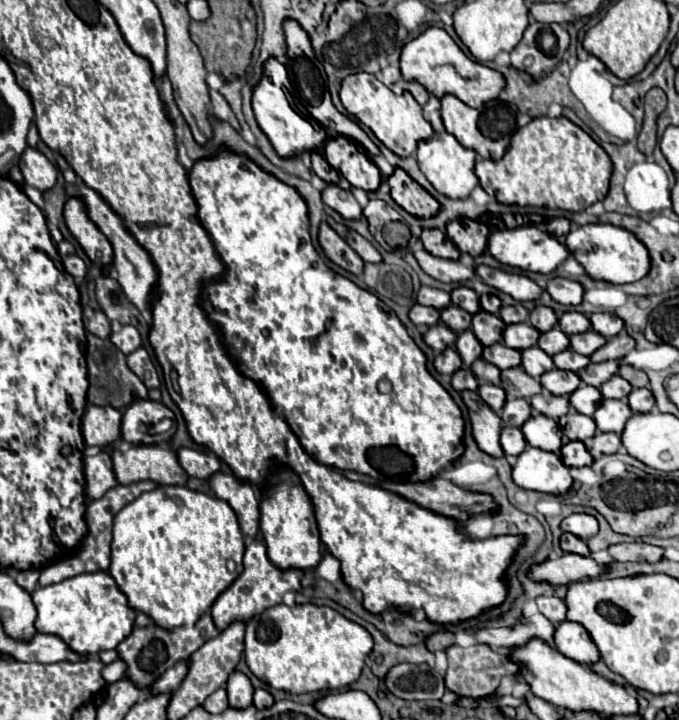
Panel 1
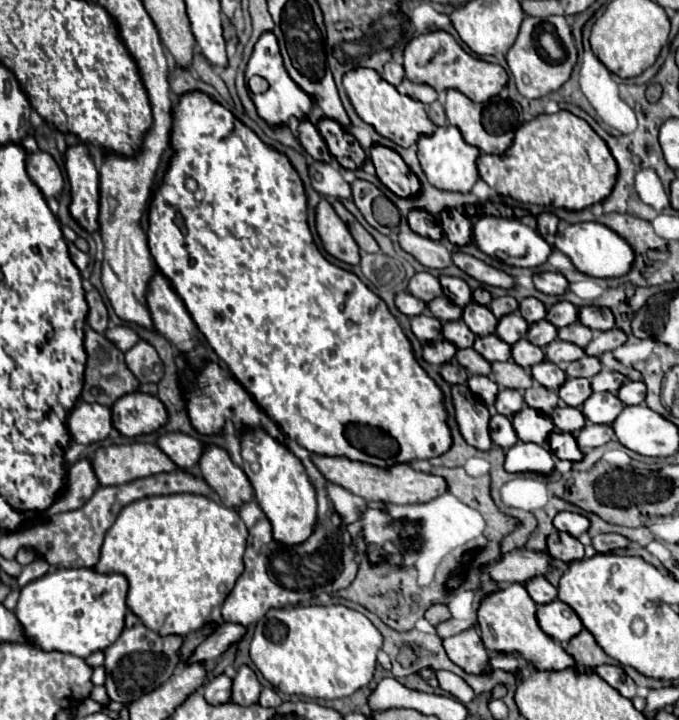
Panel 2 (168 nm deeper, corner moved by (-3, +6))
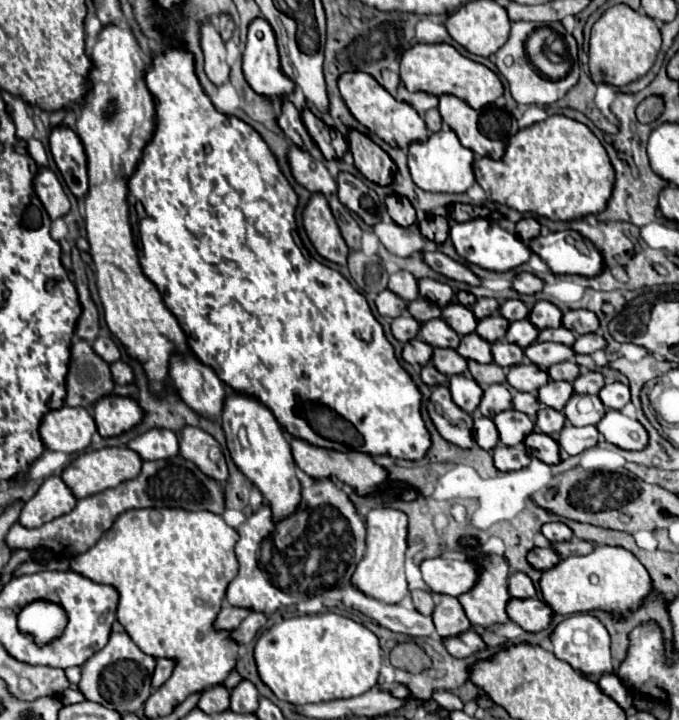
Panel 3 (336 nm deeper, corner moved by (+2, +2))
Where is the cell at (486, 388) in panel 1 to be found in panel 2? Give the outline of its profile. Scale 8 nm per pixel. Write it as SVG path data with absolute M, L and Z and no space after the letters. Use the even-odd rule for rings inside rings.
M475 375L475 377L469 377L467 385L471 387L471 391L475 391L477 397L483 399L483 403L489 407L491 415L495 415L495 413L497 413L497 411L495 411L495 399L497 399L497 393L499 393L497 383L495 383L493 379L489 379L489 377L479 377L479 375Z

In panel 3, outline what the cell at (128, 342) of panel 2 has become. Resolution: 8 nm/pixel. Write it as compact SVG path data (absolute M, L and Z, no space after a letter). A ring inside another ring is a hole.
M98 337L94 343L92 343L92 349L106 361L106 363L114 363L120 359L120 349L118 345L114 343L114 339L110 337Z

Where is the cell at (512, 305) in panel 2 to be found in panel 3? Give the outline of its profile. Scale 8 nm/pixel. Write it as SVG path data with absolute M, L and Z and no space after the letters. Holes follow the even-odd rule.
M482 297L482 299L476 299L476 303L472 305L472 313L476 319L484 319L484 317L490 317L490 315L496 315L498 313L498 301L496 299L488 299L488 297Z

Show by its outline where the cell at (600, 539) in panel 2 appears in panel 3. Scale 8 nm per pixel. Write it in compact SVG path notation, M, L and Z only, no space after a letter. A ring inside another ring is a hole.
M564 541L564 543L550 543L550 547L560 557L570 557L570 555L588 555L594 545L586 541Z

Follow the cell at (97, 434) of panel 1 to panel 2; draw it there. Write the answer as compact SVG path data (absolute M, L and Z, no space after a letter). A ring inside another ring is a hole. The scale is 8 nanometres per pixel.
M79 401L75 405L75 411L71 411L71 415L67 417L67 427L75 443L87 445L103 441L113 431L111 409L99 403Z

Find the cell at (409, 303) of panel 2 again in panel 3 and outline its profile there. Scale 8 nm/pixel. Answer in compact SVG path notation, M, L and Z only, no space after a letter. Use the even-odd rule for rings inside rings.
M382 291L376 297L376 309L380 315L384 317L398 317L406 311L406 301L398 299L398 295L394 295L392 291Z

